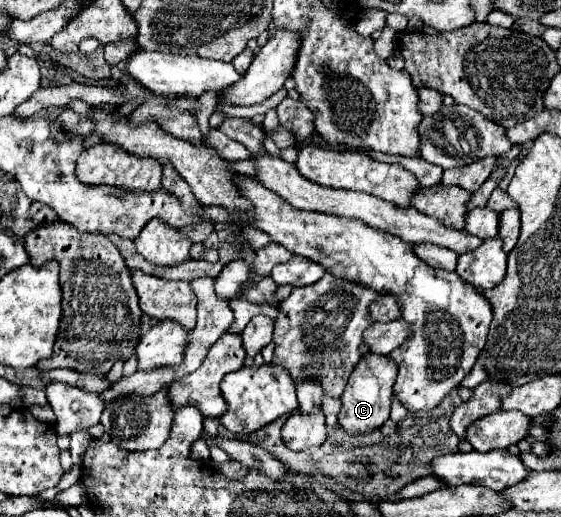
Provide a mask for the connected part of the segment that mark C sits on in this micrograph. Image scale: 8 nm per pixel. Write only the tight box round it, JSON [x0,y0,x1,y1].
[338,354,398,434]

